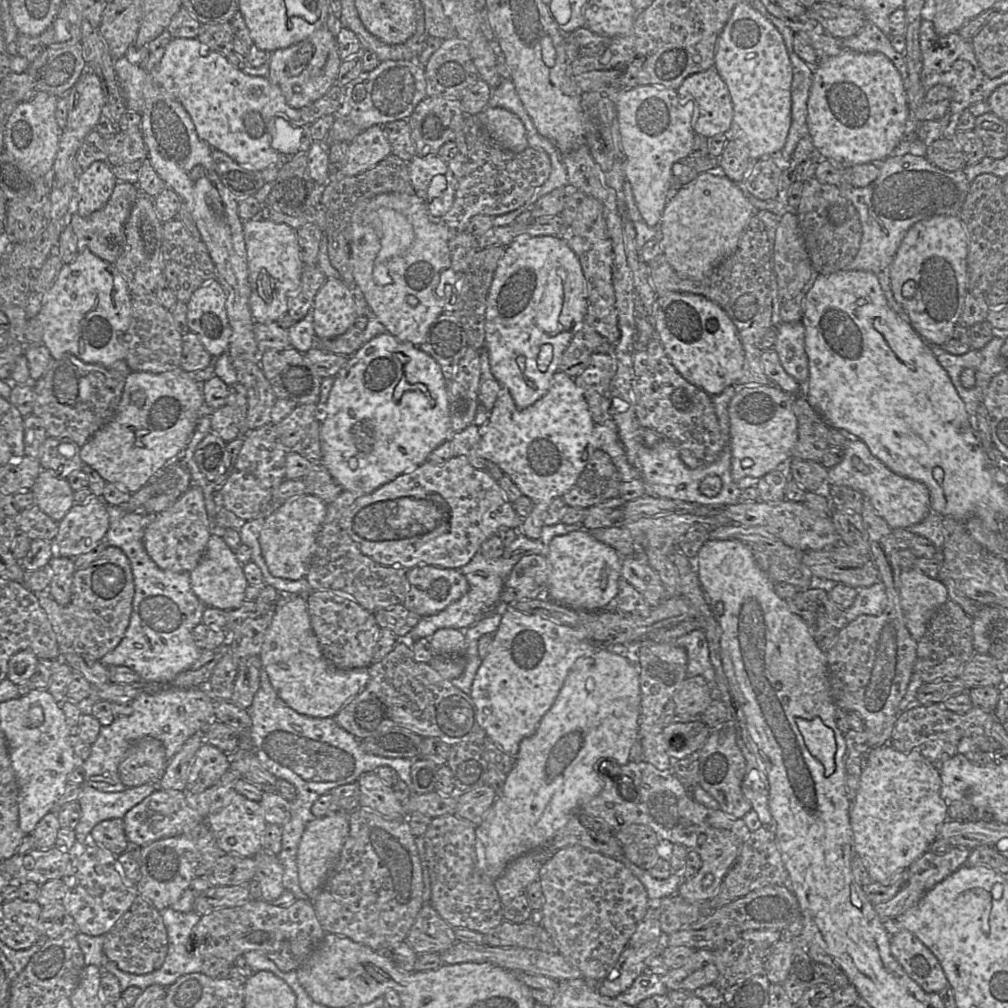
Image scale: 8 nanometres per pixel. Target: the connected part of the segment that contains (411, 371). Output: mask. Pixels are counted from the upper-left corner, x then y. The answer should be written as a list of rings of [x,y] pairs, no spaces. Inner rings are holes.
[[[388,332],[373,337],[347,359],[334,377],[323,410],[319,411],[322,412],[322,464],[344,491],[355,496],[372,493],[397,476],[418,467],[442,442],[451,440],[453,432],[448,403],[448,381],[444,378],[440,365],[418,346],[402,342]],[[397,353],[407,357],[404,365],[396,357]],[[403,375],[410,384],[424,384],[426,393],[420,389],[409,390],[399,401],[395,401],[393,392]]]

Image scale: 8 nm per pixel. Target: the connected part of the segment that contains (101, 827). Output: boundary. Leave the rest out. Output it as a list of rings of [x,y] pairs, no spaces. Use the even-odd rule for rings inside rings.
[[[119,818],[98,823],[91,831],[90,842],[109,850],[116,857],[130,847],[125,835],[123,819]]]

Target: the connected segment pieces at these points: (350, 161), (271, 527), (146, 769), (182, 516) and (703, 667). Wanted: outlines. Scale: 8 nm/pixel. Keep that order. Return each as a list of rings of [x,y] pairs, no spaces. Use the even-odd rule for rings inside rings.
[[[374,125],[362,131],[350,144],[341,166],[333,166],[344,176],[355,176],[376,166],[392,154],[383,127]]]
[[[302,494],[288,499],[267,515],[259,542],[264,560],[273,576],[289,580],[306,578],[326,513],[327,504],[319,497]]]
[[[151,736],[132,742],[118,766],[119,777],[126,788],[147,783],[158,784],[169,759],[163,743]]]
[[[194,483],[174,504],[158,513],[146,528],[144,547],[159,568],[190,573],[201,561],[210,536],[217,531],[206,511],[204,485],[211,484]]]
[[[693,630],[673,641],[687,653],[687,677],[702,676],[711,687],[715,687],[715,670],[709,658],[709,648],[705,632]]]

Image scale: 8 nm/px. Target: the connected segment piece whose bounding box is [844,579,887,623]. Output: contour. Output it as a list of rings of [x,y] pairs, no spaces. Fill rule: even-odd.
[[[879,579],[872,586],[855,588],[856,598],[853,604],[845,611],[848,623],[860,615],[879,616],[887,604],[887,595],[884,583]]]

